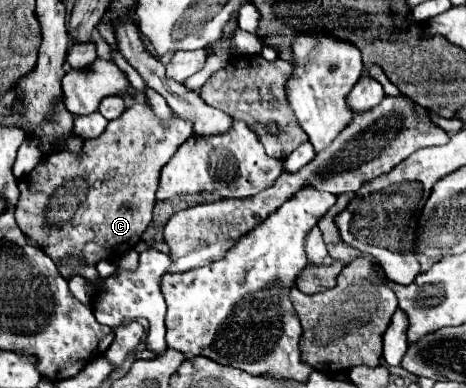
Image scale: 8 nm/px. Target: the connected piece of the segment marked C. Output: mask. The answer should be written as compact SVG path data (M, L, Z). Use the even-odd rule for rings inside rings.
M136 103L122 117L110 121L100 137L86 141L84 153L90 153L90 163L84 159L80 161L68 151L60 151L44 157L30 175L20 179L20 201L16 205L18 227L28 239L40 245L58 267L62 265L62 259L68 257L76 257L86 265L96 265L102 259L118 261L124 251L138 245L142 233L150 225L160 169L188 137L192 137L192 123L186 123L178 117L172 117L168 123L160 123L148 105ZM104 177L110 177L110 181L102 183Z

